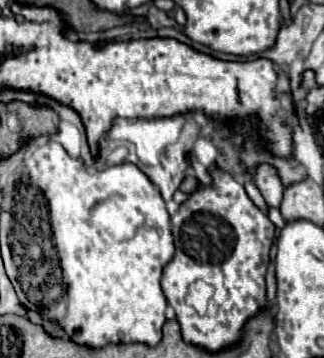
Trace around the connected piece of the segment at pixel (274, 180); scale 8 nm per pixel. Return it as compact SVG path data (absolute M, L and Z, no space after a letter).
M257 164L255 166L255 174L253 174L255 186L259 188L261 196L265 198L267 206L279 206L281 198L283 198L283 182L277 174L277 168L271 164Z

